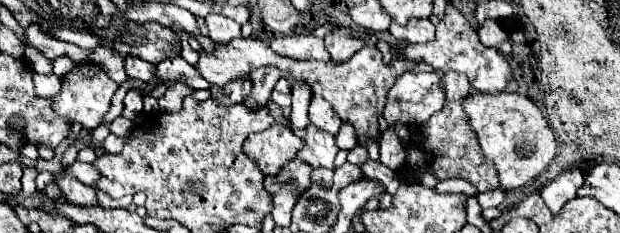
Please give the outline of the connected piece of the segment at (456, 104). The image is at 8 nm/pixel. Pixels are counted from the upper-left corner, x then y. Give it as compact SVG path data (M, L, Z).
M447 72L443 76L443 84L447 90L447 102L443 106L441 112L433 114L425 126L421 126L421 132L425 134L426 142L423 146L425 152L430 152L431 148L441 149L437 154L431 154L431 170L439 180L445 178L465 178L467 182L471 182L479 192L487 192L499 186L499 178L495 172L495 164L491 164L491 160L487 160L483 156L483 152L479 152L479 144L477 144L477 136L473 132L473 128L467 124L467 114L463 112L463 100L469 96L469 82L463 74L459 72Z

